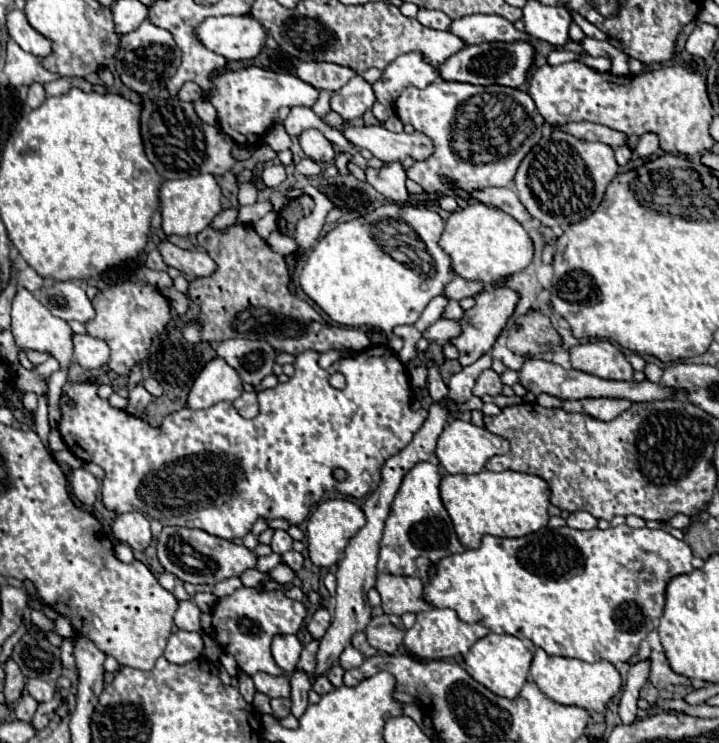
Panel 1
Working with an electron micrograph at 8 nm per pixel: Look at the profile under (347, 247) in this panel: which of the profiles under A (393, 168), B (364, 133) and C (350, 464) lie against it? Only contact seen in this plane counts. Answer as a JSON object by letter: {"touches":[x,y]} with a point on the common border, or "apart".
{"A":{"touches":[396,203]},"B":"apart","C":{"touches":[391,349]}}

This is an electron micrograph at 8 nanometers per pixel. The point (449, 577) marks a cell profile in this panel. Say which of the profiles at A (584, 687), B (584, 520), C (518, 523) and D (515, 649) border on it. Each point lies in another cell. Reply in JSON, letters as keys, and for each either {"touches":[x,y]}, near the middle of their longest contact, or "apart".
{"A":{"touches":[575,657]},"B":{"touches":[580,529]},"C":{"touches":[504,537]},"D":{"touches":[515,636]}}

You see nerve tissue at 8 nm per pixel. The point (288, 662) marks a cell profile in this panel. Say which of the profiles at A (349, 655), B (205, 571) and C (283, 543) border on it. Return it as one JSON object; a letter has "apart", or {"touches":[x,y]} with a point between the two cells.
{"A":"apart","B":"apart","C":"apart"}

